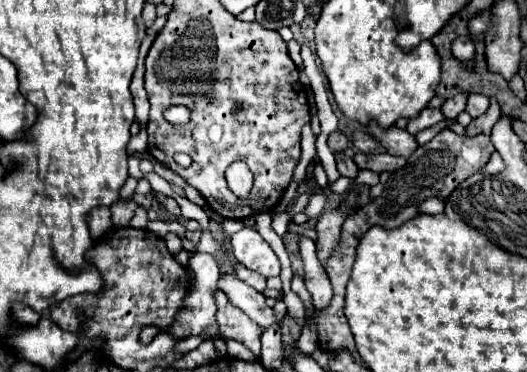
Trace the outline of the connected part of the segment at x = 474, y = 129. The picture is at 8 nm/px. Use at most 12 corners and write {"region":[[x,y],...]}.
{"region":[[497,101],[465,127],[467,137],[489,135],[501,117]]}

